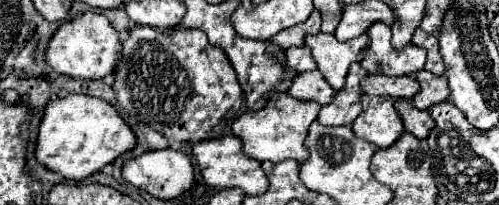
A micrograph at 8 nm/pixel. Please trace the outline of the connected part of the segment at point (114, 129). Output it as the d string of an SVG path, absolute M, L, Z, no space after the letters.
M65 95L53 97L45 109L45 117L39 125L37 159L51 171L61 173L67 179L87 179L101 167L113 163L119 155L133 151L137 137L123 117L103 99L89 95Z

